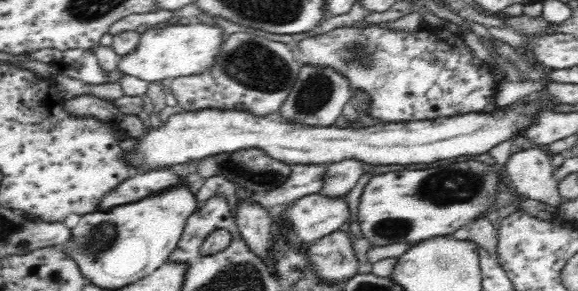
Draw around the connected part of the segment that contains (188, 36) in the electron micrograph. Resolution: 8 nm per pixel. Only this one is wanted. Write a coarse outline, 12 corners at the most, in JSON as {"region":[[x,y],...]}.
{"region":[[194,20],[140,34],[117,71],[149,82],[217,60],[221,27]]}

